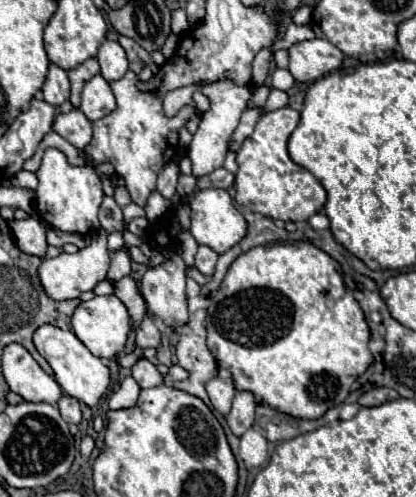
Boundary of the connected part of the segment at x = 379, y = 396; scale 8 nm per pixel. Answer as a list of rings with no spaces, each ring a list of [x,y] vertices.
[[[372,388],[372,390],[368,390],[366,394],[360,396],[358,404],[360,406],[380,406],[380,404],[384,404],[392,398],[396,398],[396,392],[392,392],[388,388]]]

